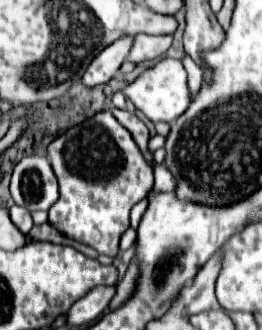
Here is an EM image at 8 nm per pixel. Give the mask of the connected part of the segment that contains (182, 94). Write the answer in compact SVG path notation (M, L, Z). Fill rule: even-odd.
M164 57L160 59L154 67L146 69L134 83L130 83L128 87L122 89L122 93L136 105L136 109L140 109L152 123L172 123L174 119L178 119L184 109L188 109L192 95L190 95L190 87L188 87L188 79L186 79L186 71L180 63L180 59L174 57Z

